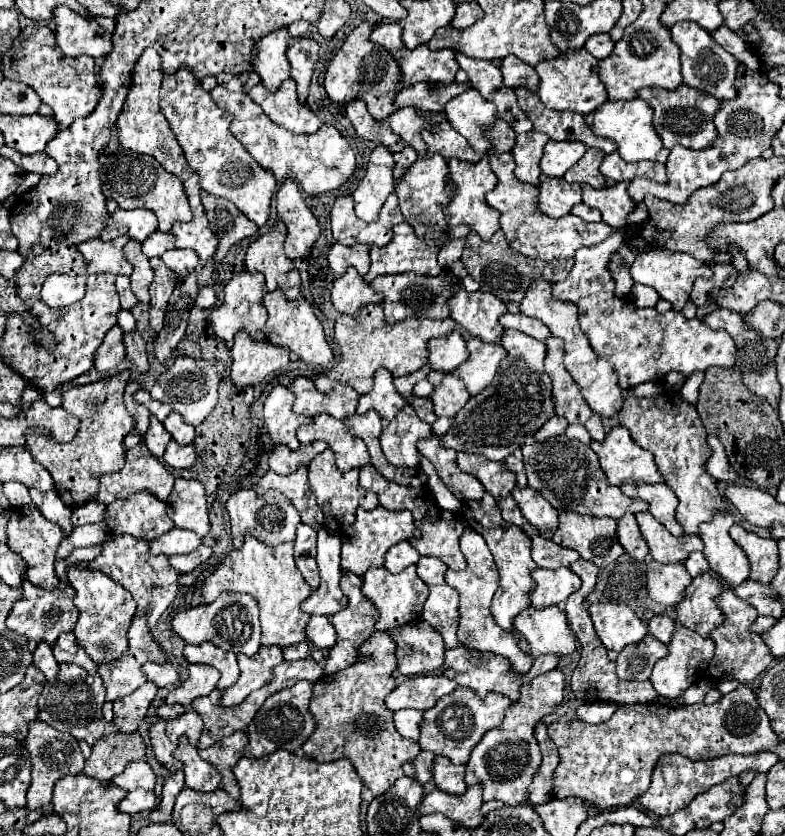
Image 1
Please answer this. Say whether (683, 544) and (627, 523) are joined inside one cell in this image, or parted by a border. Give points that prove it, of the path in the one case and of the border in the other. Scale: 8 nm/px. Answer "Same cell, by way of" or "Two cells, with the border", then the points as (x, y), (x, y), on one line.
Two cells, with the border (634, 514), (634, 517), (638, 522), (638, 527), (640, 528), (640, 533), (642, 534), (642, 537), (644, 537), (646, 543), (648, 544), (649, 557)

